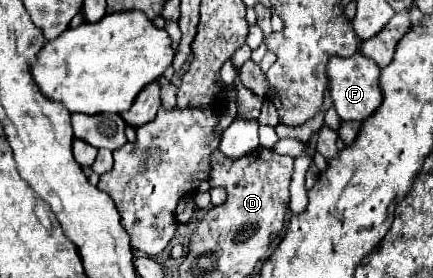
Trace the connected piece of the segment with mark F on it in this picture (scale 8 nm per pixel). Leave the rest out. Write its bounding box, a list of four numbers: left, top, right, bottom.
[327,52,383,122]

